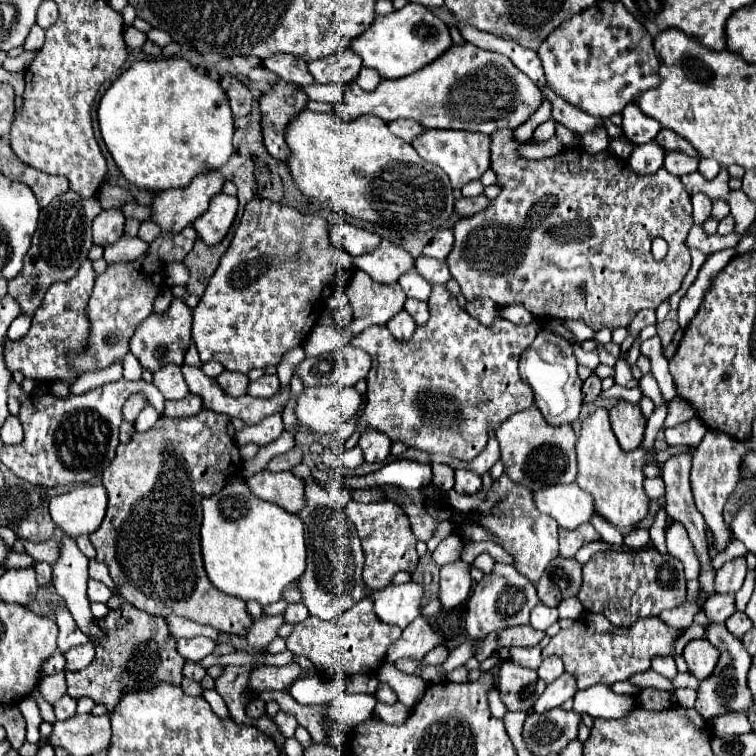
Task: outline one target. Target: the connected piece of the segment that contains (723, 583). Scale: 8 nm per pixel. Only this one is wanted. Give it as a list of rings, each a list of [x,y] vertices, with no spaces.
[[[737,557],[727,561],[717,573],[715,573],[715,591],[717,593],[737,593],[743,585],[747,573],[745,557]]]

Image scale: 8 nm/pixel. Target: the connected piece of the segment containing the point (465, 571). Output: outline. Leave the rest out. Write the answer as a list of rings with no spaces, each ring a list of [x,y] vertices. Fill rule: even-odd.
[[[455,561],[441,567],[441,583],[439,583],[439,601],[443,609],[453,609],[461,605],[471,593],[471,575],[469,563]]]

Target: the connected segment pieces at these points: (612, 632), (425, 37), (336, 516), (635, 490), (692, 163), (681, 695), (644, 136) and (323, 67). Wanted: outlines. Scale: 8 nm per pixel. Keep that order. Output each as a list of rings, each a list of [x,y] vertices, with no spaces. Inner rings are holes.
[[[583,613],[583,617],[573,623],[573,627],[561,629],[555,637],[551,637],[547,647],[513,647],[511,661],[517,661],[527,669],[537,669],[545,657],[557,655],[565,663],[565,671],[575,677],[577,689],[587,689],[595,683],[613,685],[615,681],[625,681],[635,673],[647,671],[653,657],[673,655],[673,643],[677,637],[679,629],[669,627],[661,617],[647,617],[635,621],[631,627],[617,627],[599,613]]]
[[[407,3],[403,9],[393,11],[391,15],[377,17],[373,25],[351,43],[351,49],[359,53],[365,67],[377,69],[383,79],[399,79],[435,61],[451,45],[453,41],[449,35],[449,27],[439,17],[423,9],[423,5]]]
[[[307,483],[305,495],[307,507],[299,513],[299,517],[303,519],[307,533],[307,567],[295,585],[311,615],[319,619],[333,619],[367,597],[367,587],[361,575],[365,555],[355,533],[355,525],[351,525],[345,509],[339,509],[327,491],[315,483]]]
[[[597,409],[583,421],[581,435],[577,439],[575,449],[577,449],[577,467],[579,467],[577,469],[577,485],[595,499],[593,501],[595,515],[603,517],[613,527],[617,527],[623,535],[627,535],[649,513],[649,497],[643,489],[643,481],[645,481],[643,467],[650,461],[664,464],[669,457],[676,454],[685,452],[694,454],[697,446],[668,446],[665,451],[653,449],[649,452],[640,446],[634,451],[625,452],[623,449],[619,449],[617,437],[613,435],[607,409]]]
[[[681,151],[669,153],[669,155],[665,157],[665,163],[663,163],[663,167],[665,167],[669,173],[675,173],[677,177],[697,171],[697,165],[699,165],[699,159],[689,157],[689,155],[681,153]]]
[[[677,689],[675,695],[677,695],[677,701],[679,701],[681,707],[685,707],[685,709],[693,709],[695,707],[697,693],[693,689]]]
[[[629,103],[625,109],[623,109],[623,133],[627,139],[631,139],[631,143],[635,145],[643,145],[643,143],[649,143],[657,137],[657,133],[661,131],[661,125],[659,121],[647,117],[639,107],[637,103]]]
[[[351,49],[333,53],[333,57],[321,57],[319,61],[307,63],[317,83],[351,83],[359,75],[359,57]]]

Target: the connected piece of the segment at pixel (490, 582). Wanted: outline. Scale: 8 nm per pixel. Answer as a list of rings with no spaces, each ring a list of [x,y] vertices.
[[[495,563],[493,571],[485,575],[473,589],[469,603],[467,603],[467,613],[465,613],[465,631],[473,639],[483,639],[491,631],[503,629],[503,627],[515,627],[515,625],[525,625],[529,623],[529,611],[539,605],[537,589],[535,585],[525,579],[523,575],[517,573],[515,567]]]

